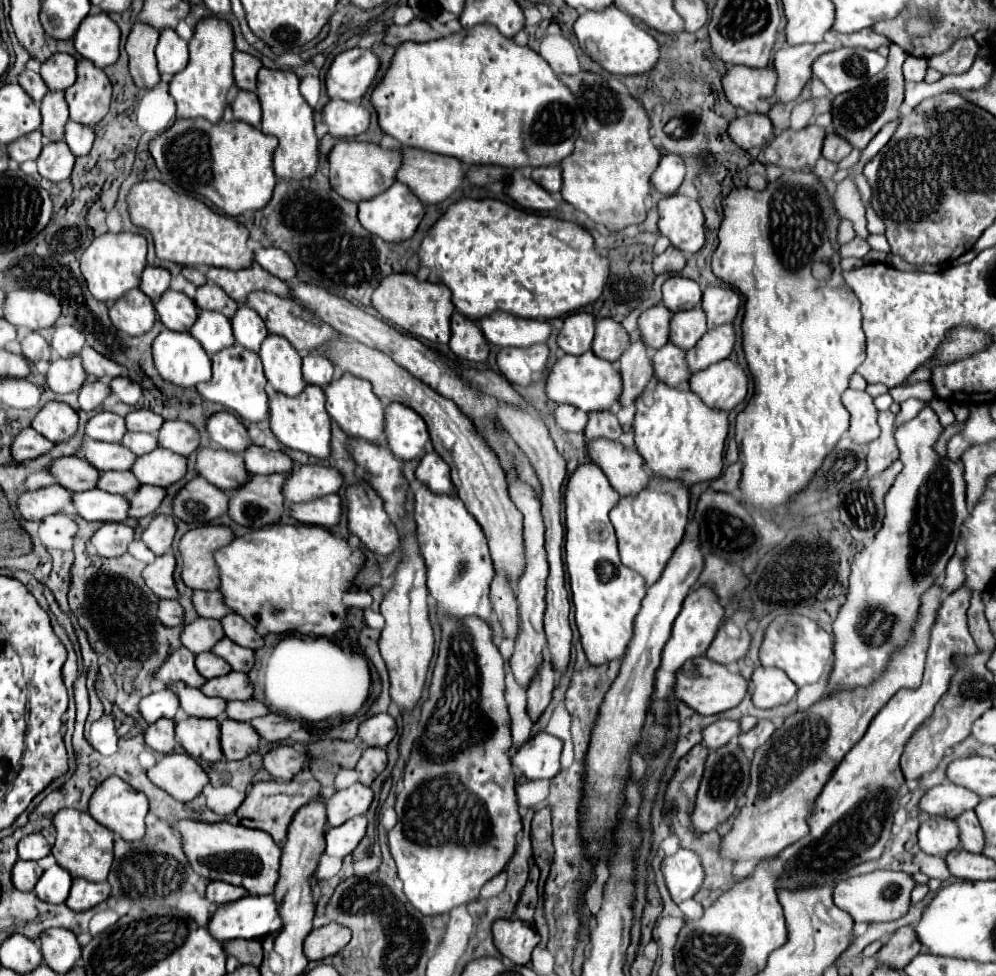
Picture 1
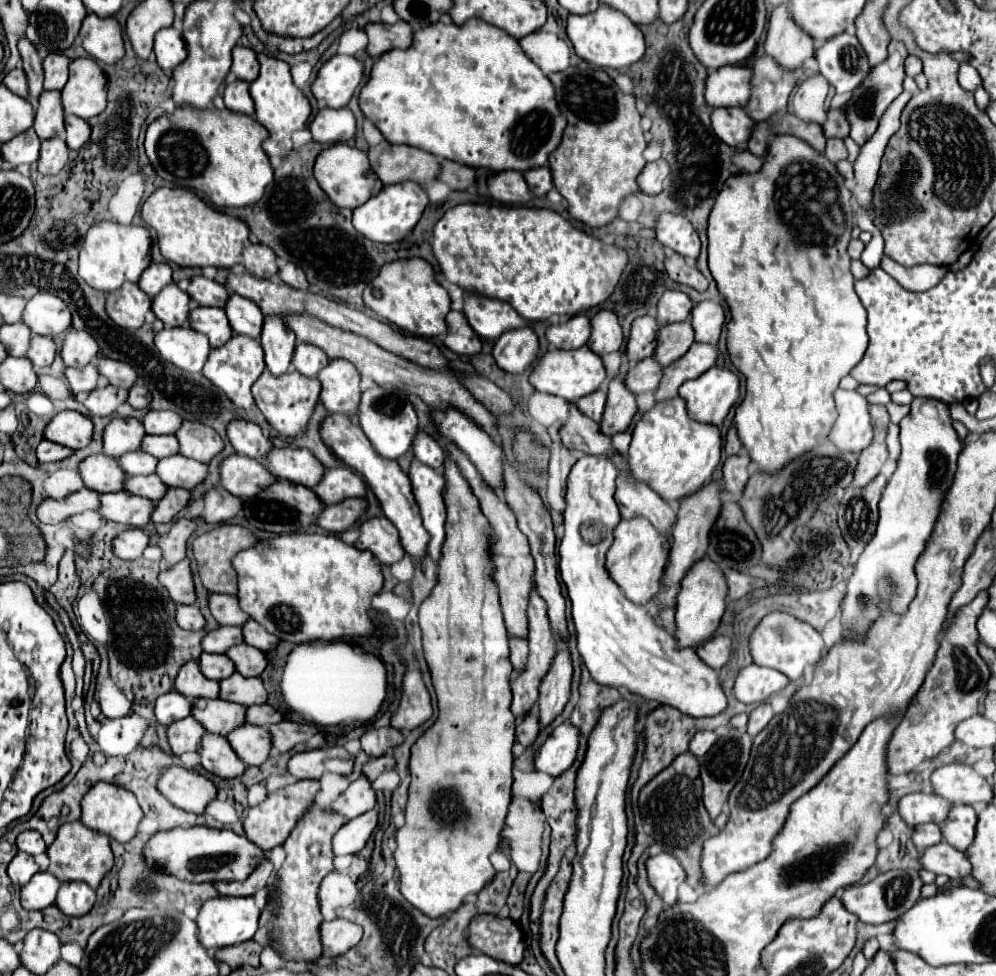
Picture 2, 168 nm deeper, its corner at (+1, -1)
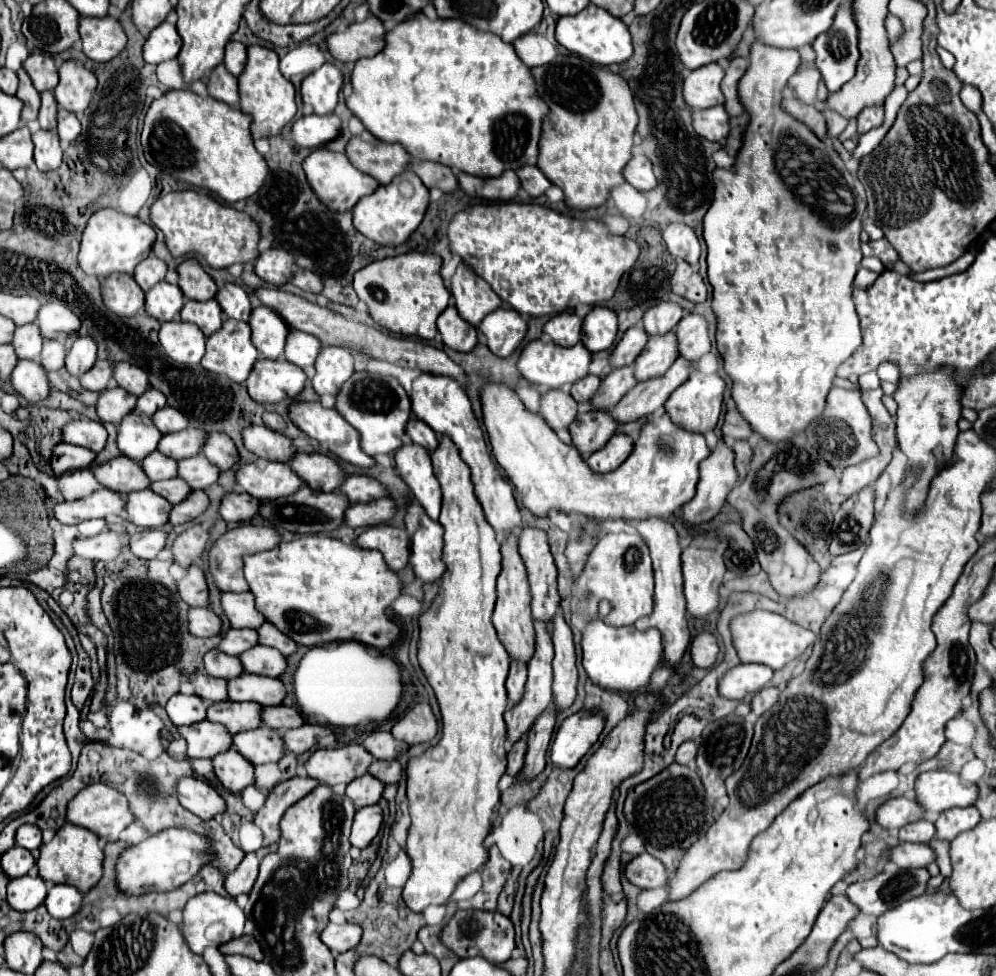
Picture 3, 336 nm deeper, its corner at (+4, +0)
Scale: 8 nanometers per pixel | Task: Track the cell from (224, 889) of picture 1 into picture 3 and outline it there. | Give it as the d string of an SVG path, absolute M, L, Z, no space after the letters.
M274 843L274 845L270 845L270 847L262 847L260 851L246 853L244 859L242 859L242 863L240 863L240 867L238 867L236 871L232 871L230 875L226 875L226 881L224 881L226 891L228 891L232 897L236 897L236 895L240 895L240 893L250 893L250 889L252 889L254 883L256 883L258 865L260 865L262 857L268 855L268 853L272 853L272 851L276 851L276 847L278 847L278 845Z

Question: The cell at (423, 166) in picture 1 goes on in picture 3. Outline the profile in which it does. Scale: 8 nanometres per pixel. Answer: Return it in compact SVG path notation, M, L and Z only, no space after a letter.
M368 131L354 135L346 143L346 155L356 169L372 175L380 185L388 185L396 175L406 171L410 161L410 155L404 151L404 147L398 143L378 141Z

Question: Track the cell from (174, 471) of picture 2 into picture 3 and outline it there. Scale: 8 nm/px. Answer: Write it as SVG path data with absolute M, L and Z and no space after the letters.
M196 455L178 461L178 475L192 489L206 489L218 481L220 469L212 465L208 459L204 459L204 455Z

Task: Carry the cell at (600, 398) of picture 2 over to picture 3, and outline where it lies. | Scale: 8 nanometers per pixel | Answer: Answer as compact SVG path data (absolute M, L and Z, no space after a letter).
M588 373L586 377L582 377L582 379L578 379L576 383L572 383L570 393L572 393L572 397L574 397L578 403L588 403L588 399L596 393L598 387L600 387L600 377Z

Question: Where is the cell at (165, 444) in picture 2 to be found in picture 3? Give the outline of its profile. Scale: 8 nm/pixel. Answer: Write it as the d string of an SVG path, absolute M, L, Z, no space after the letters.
M184 429L184 431L172 433L172 435L164 435L158 451L180 461L180 459L192 457L192 455L198 455L202 451L206 439L208 439L208 431Z

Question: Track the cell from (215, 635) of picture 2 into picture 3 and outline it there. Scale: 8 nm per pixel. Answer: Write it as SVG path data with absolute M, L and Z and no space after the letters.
M230 629L224 635L218 649L226 651L228 655L242 655L244 651L248 651L254 645L258 645L258 631L256 629Z

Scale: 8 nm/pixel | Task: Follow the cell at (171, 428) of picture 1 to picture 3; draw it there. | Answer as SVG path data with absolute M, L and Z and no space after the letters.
M210 433L208 441L206 441L204 449L202 449L202 455L206 455L222 471L234 467L238 463L238 459L240 459L234 441L224 433Z

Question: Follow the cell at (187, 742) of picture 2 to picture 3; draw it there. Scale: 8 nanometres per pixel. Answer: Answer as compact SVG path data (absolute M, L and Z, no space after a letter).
M202 721L188 727L180 727L180 735L188 741L188 757L216 757L232 747L232 735L224 725Z

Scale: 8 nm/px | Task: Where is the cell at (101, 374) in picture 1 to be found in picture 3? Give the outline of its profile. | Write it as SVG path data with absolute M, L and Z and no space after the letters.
M114 363L114 379L122 389L140 397L148 389L148 375L132 363Z

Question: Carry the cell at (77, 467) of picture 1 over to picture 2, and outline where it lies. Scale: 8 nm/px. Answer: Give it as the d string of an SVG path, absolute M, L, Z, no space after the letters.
M93 454L79 462L79 476L85 488L103 494L121 490L125 474L119 468L119 464L115 464L115 458Z

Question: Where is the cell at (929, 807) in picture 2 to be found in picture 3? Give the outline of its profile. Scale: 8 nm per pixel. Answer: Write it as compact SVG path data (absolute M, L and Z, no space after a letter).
M914 797L888 799L876 809L876 821L886 829L904 827L922 817L924 817L924 811L920 811L920 805L914 801Z

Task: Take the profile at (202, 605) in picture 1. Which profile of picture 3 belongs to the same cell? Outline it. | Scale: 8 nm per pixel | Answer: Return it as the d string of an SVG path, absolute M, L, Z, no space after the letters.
M222 593L222 607L236 629L258 629L264 623L264 615L254 607L254 595L246 593Z

